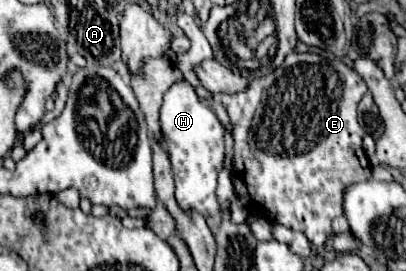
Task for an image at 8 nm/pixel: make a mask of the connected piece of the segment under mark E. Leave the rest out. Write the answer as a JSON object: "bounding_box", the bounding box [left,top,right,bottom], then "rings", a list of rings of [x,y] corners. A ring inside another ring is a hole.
{"bounding_box":[212,51,370,249],"rings":[[[292,51],[276,71],[272,71],[266,77],[254,79],[244,91],[236,93],[236,95],[232,95],[232,93],[212,93],[214,101],[218,101],[228,111],[228,117],[230,117],[230,123],[232,123],[232,139],[234,139],[232,181],[234,181],[234,189],[236,189],[236,195],[240,197],[240,201],[246,207],[254,207],[254,215],[258,215],[258,217],[264,217],[264,219],[268,219],[272,223],[280,223],[284,227],[302,231],[308,237],[308,241],[314,247],[320,249],[324,245],[324,241],[334,233],[332,231],[332,219],[340,217],[344,213],[344,187],[350,187],[352,183],[360,183],[360,181],[368,181],[370,179],[370,161],[368,161],[366,153],[362,151],[364,131],[362,131],[362,127],[356,121],[356,105],[360,103],[364,93],[366,93],[364,79],[354,69],[346,67],[340,59],[336,59],[332,63],[332,61],[324,59],[322,55],[296,53],[296,51]]]}

